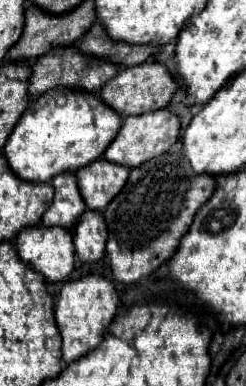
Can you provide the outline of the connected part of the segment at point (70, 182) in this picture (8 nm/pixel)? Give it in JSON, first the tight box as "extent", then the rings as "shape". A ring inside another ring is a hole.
{"extent":[43,173,87,227],"shape":[[[61,173],[53,177],[53,187],[55,187],[55,199],[51,203],[51,207],[47,209],[47,213],[43,213],[43,225],[45,227],[73,227],[79,219],[79,215],[83,215],[83,211],[87,209],[79,185],[77,185],[77,177],[75,173]]]}

